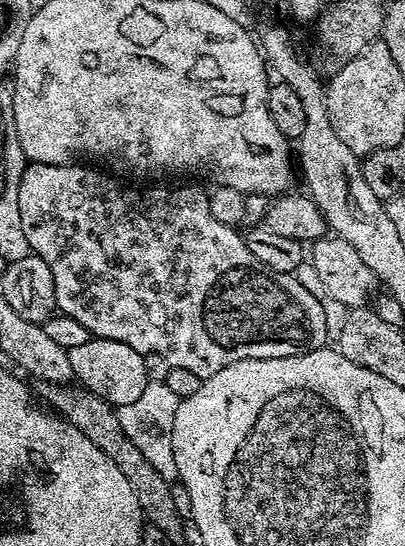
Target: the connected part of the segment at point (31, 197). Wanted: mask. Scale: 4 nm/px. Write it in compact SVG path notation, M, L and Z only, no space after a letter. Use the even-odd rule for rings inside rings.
M29 162L26 169L23 170L22 177L18 186L18 202L19 213L23 224L23 234L27 236L30 253L39 258L43 258L43 262L47 262L47 266L51 268L51 278L55 284L55 302L57 303L56 311L62 316L70 316L79 322L80 326L89 331L90 337L99 340L114 340L115 342L123 342L127 346L131 346L131 350L142 353L145 356L158 356L163 358L169 364L170 368L182 368L183 370L191 370L191 374L199 374L202 378L215 374L219 370L223 370L232 364L238 364L241 360L278 360L279 358L287 358L288 356L298 356L310 349L324 348L330 339L331 333L327 330L327 318L323 314L323 306L319 302L319 298L315 298L315 294L311 294L311 290L307 290L307 286L303 286L297 280L296 275L292 272L276 272L267 266L263 266L263 262L259 262L259 258L255 258L255 254L251 254L251 250L245 245L245 237L232 224L224 224L219 222L219 218L215 218L215 214L211 214L211 206L209 205L209 192L193 182L181 182L178 188L161 188L165 186L149 186L153 188L128 188L128 183L122 182L116 175L110 174L108 171L102 170L97 166L86 166L81 162L71 164L34 164Z

